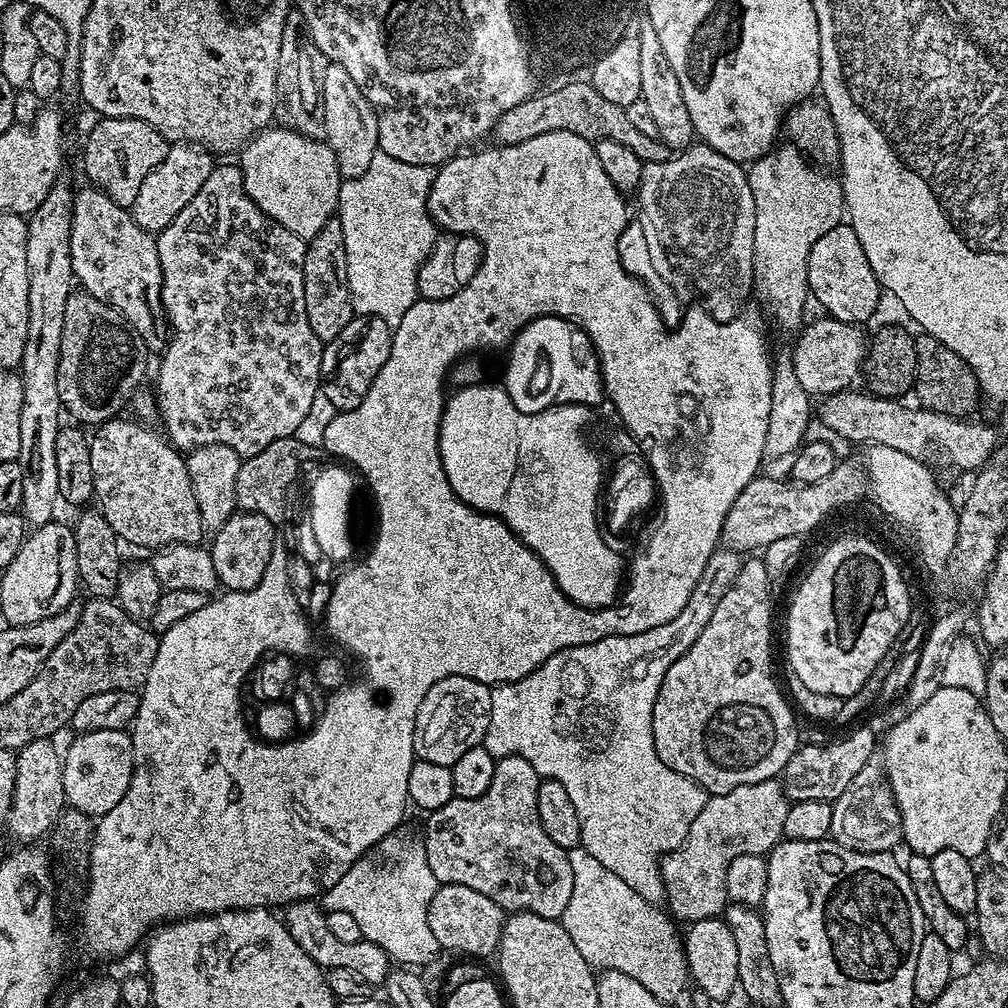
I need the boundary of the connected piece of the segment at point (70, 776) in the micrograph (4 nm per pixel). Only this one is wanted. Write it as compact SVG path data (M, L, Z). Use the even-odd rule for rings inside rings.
M125 729L82 732L62 752L62 783L67 807L77 812L103 814L114 810L132 781L132 738ZM96 812L96 813L95 813Z

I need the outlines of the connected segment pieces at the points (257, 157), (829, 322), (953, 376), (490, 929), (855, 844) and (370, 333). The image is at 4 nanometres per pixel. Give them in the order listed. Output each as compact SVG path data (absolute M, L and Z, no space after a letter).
M283 126L265 127L255 133L248 143L239 149L238 167L244 175L244 193L254 201L258 207L274 222L282 222L286 230L298 234L298 238L310 241L326 222L336 216L336 203L340 193L342 177L340 167L330 150L330 146L324 140L311 140L302 134L293 132L291 128Z
M823 318L805 323L799 336L792 344L794 358L794 374L798 374L798 382L802 382L802 390L806 390L813 398L832 396L853 387L852 384L861 375L864 367L866 351L866 332L859 324L847 324L841 320Z
M927 334L916 336L914 353L916 355L916 383L914 396L917 396L919 407L928 408L931 412L958 416L961 418L971 417L972 411L982 401L980 383L970 370L970 366L950 346L938 342L938 338Z
M440 884L428 907L428 921L434 938L438 938L441 949L452 952L465 952L468 958L484 958L500 947L506 913L486 894L470 890L470 886Z
M879 759L868 761L862 770L858 770L854 782L842 790L837 800L831 801L832 830L831 839L842 846L859 852L892 852L901 847L904 838L904 823L898 802L890 790L888 776Z
M353 315L346 330L338 334L335 342L325 351L320 367L322 396L333 404L333 409L345 412L366 398L374 378L378 378L378 370L382 370L382 366L386 366L386 358L390 358L392 333L393 329L382 322L382 318Z

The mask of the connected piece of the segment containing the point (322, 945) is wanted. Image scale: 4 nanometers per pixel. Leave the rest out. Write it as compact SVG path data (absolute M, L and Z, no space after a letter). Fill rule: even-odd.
M315 899L296 900L293 904L283 905L282 919L290 930L290 938L294 938L294 942L298 942L298 946L302 946L302 950L306 950L306 954L310 954L310 958L314 958L314 962L319 968L355 970L361 978L366 978L369 986L380 986L387 980L390 961L386 950L382 950L382 946L366 939L358 942L340 941L330 931L330 926L326 926L326 915L318 907Z

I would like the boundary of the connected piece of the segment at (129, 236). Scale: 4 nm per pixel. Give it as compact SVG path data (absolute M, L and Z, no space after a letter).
M87 186L72 197L70 222L70 262L75 283L94 294L124 316L143 343L153 346L160 340L156 315L162 312L160 283L162 266L158 262L156 236L132 217L129 209L118 206L95 186Z

